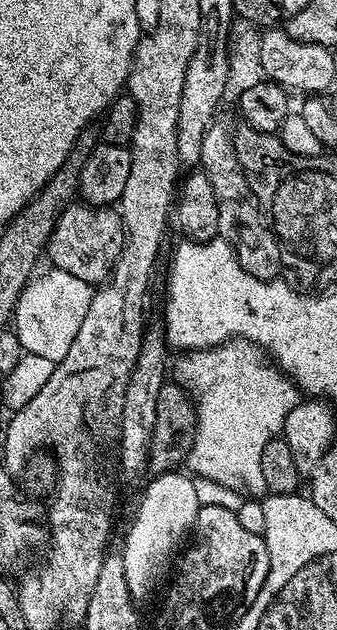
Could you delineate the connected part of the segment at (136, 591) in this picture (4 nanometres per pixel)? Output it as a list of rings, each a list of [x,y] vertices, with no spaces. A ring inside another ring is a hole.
[[[177,470],[167,471],[165,475],[155,475],[149,480],[151,483],[138,503],[138,512],[126,531],[126,544],[120,548],[124,561],[124,581],[128,581],[128,593],[135,601],[148,598],[158,586],[163,586],[171,570],[172,560],[194,530],[199,503],[193,489],[193,478],[189,474],[178,474]]]

